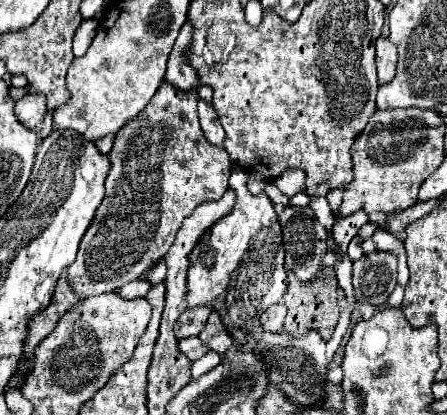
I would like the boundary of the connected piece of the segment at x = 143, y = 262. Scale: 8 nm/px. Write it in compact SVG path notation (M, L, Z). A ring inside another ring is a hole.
M186 22L170 54L166 82L162 82L146 110L126 122L114 138L106 196L80 242L74 264L68 268L68 282L78 298L114 292L138 278L170 250L182 220L198 204L218 200L228 190L230 156L224 148L206 142L196 114L198 92L190 92L200 86L196 72L188 64L192 32L190 22Z

